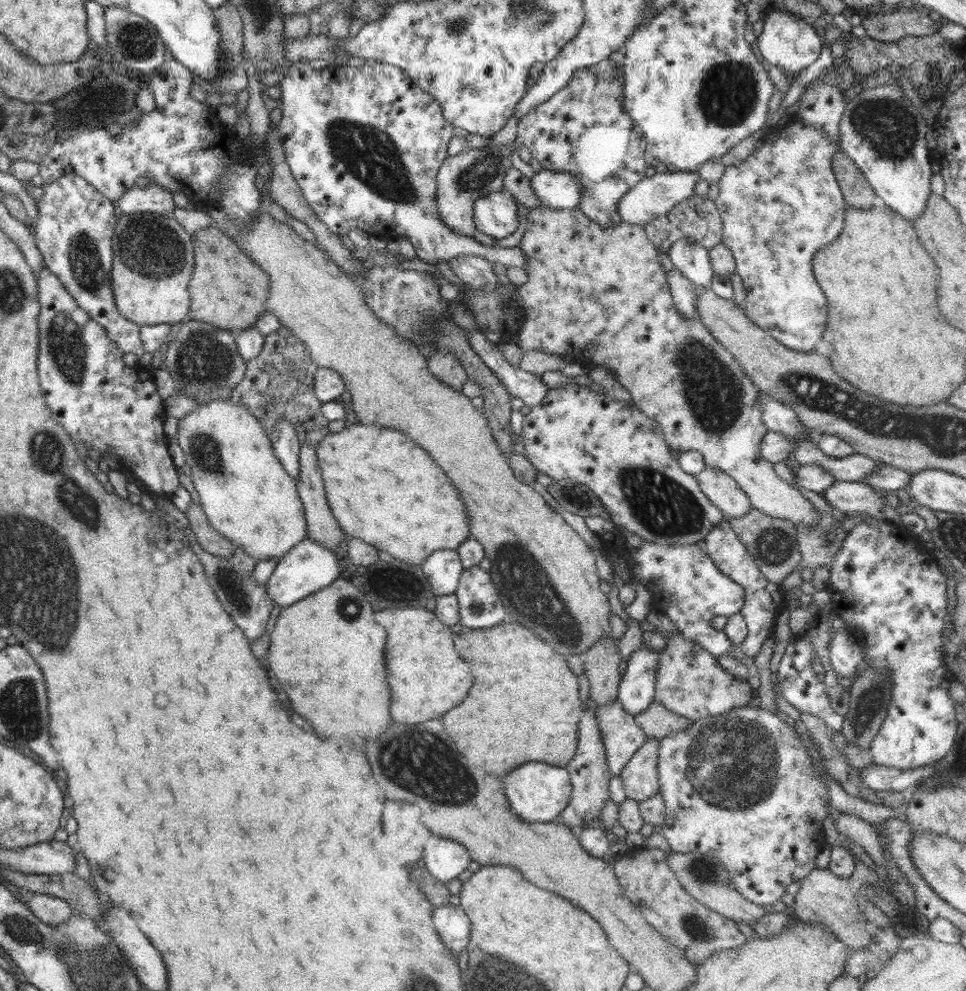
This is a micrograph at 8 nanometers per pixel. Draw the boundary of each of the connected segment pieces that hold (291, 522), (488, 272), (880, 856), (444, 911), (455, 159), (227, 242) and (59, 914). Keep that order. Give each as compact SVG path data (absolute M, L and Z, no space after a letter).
M220 398L199 405L178 421L173 440L184 451L185 463L190 466L191 480L207 521L236 547L242 547L256 560L280 560L297 542L306 538L308 524L295 480L276 458L264 427L244 406Z
M457 256L450 260L452 272L469 288L487 288L494 290L499 281L492 269L492 263L484 256Z
M840 813L836 820L837 831L864 848L876 865L886 868L887 858L883 853L877 832L873 826L854 814Z
M450 903L434 908L431 915L435 930L442 937L442 942L446 944L446 948L454 952L454 956L458 956L470 940L469 917L461 906L453 906Z
M512 116L508 122L490 137L490 143L484 147L466 148L455 156L449 156L437 172L437 207L442 222L454 232L467 237L473 237L477 228L474 224L473 206L475 200L502 191L506 170L512 166L510 161L512 150L516 148L517 124L519 119Z
M212 224L192 234L196 264L188 292L191 298L189 318L214 325L216 328L246 330L267 311L270 296L269 278L236 243Z
M37 893L35 895L26 906L44 924L64 924L75 913L64 900Z

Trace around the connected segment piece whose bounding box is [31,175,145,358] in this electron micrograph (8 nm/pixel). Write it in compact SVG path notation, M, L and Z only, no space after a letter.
M74 175L60 176L56 182L44 184L43 191L42 197L37 200L38 216L31 224L35 245L43 256L43 262L49 271L61 280L62 286L70 296L74 297L76 304L106 330L109 339L113 340L122 352L135 354L140 358L145 352L140 338L140 326L131 320L126 320L126 317L120 314L111 287L114 256L112 235L118 219L116 204L86 180Z

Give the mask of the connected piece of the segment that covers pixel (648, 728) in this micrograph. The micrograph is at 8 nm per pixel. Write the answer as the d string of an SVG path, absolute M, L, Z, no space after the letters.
M654 700L644 712L635 716L635 723L645 732L648 738L659 741L670 733L688 728L692 721L668 710Z

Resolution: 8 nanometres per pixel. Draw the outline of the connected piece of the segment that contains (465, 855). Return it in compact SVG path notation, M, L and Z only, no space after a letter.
M430 835L425 842L421 861L432 877L446 884L467 870L472 860L469 852L459 842Z

